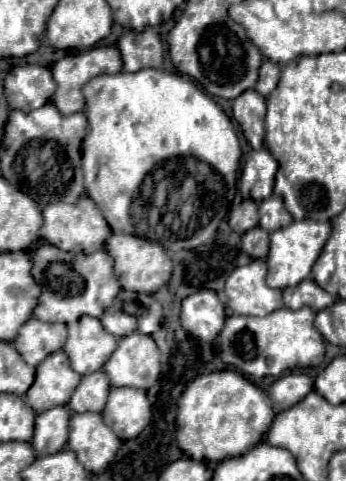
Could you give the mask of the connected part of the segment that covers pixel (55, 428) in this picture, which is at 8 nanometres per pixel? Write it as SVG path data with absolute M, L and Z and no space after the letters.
M64 406L50 408L36 416L32 446L38 456L46 456L64 448L68 440L68 418L70 412Z

